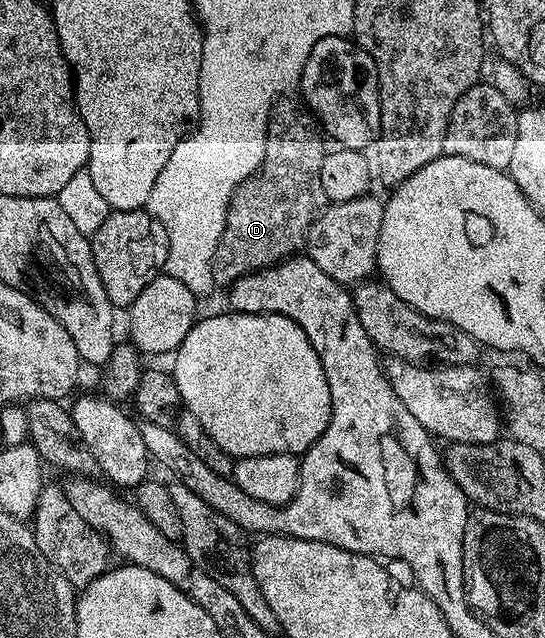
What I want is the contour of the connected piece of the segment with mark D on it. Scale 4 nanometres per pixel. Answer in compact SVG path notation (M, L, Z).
M294 97L283 98L274 104L266 136L266 156L261 169L251 179L244 180L234 191L226 218L226 228L214 254L215 284L237 284L253 271L263 271L265 267L274 267L283 259L297 256L305 248L306 234L310 232L311 225L327 206L328 196L324 193L324 185L320 181L320 169L328 153L328 147L322 144L323 132L317 118L297 98L290 98Z

